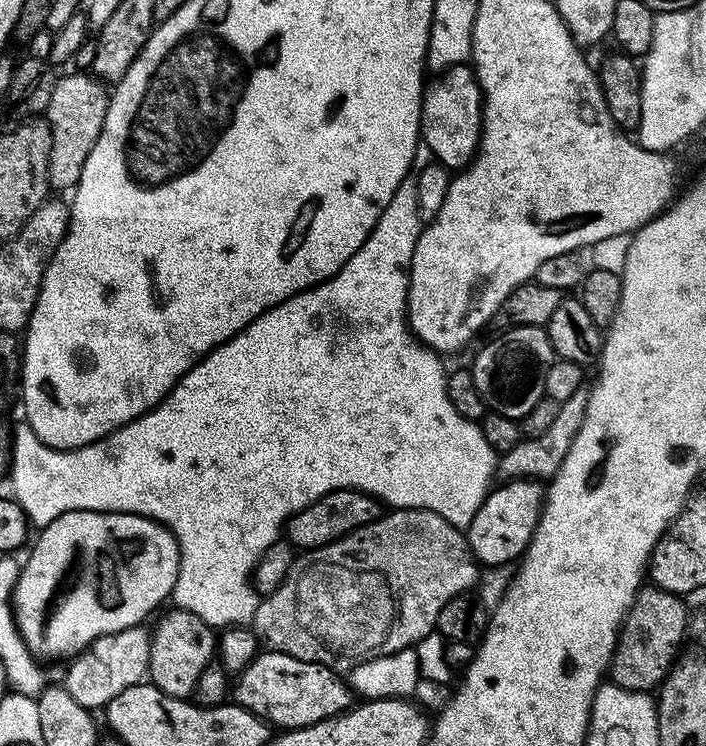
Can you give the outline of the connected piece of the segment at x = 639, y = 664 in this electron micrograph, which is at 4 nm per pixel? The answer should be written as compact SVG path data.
M655 586L641 587L620 627L610 665L611 683L631 692L651 693L659 689L673 664L677 663L680 643L688 632L688 608L684 603L672 592Z

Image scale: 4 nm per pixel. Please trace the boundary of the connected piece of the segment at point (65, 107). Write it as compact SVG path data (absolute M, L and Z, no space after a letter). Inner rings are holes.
M72 70L69 76L61 75L57 79L46 113L50 126L48 183L53 189L75 189L82 178L82 166L86 166L86 158L90 158L90 150L94 150L98 134L102 134L109 99L109 89L87 71Z

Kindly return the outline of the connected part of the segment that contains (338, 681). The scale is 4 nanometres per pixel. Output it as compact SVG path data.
M271 650L258 651L245 669L239 672L231 685L230 696L241 708L261 716L269 725L276 727L277 724L280 730L317 724L347 712L354 704L354 692L349 687L349 681L333 668L302 662L302 658Z

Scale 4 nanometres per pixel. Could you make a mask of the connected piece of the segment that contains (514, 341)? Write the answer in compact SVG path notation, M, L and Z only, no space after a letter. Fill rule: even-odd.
M518 326L501 331L500 336L496 336L470 363L470 371L474 378L474 386L478 386L478 394L482 394L485 405L493 413L504 415L508 419L517 422L523 421L534 406L538 406L540 400L545 399L544 387L546 386L546 370L550 370L554 353L552 343L544 328L535 328L534 326Z

